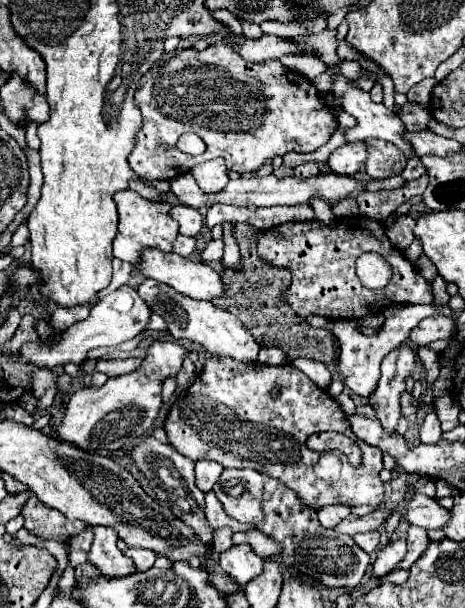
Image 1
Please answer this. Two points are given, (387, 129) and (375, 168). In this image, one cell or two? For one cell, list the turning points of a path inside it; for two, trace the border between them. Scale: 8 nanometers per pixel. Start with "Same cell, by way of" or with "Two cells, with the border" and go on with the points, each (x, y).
Two cells, with the border (365, 141), (368, 140), (368, 137), (373, 137), (390, 142), (399, 148), (400, 153), (403, 153), (404, 157), (408, 159)

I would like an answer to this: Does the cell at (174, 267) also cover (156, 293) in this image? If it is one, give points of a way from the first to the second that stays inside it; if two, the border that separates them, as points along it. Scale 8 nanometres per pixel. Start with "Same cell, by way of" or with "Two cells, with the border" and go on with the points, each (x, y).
Two cells, with the border (143, 278), (152, 278), (157, 282), (167, 284), (167, 286), (171, 286), (172, 289), (187, 295), (189, 298), (193, 298), (193, 300), (212, 302)

